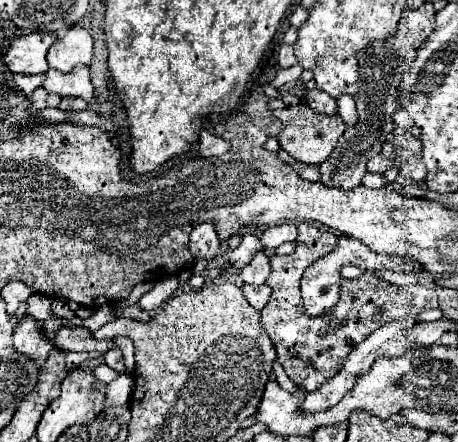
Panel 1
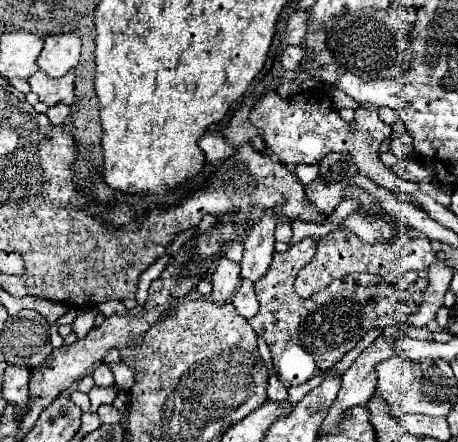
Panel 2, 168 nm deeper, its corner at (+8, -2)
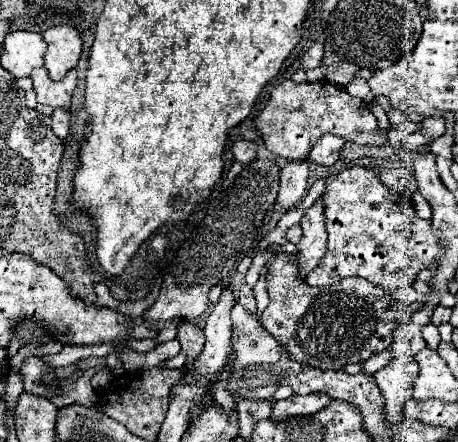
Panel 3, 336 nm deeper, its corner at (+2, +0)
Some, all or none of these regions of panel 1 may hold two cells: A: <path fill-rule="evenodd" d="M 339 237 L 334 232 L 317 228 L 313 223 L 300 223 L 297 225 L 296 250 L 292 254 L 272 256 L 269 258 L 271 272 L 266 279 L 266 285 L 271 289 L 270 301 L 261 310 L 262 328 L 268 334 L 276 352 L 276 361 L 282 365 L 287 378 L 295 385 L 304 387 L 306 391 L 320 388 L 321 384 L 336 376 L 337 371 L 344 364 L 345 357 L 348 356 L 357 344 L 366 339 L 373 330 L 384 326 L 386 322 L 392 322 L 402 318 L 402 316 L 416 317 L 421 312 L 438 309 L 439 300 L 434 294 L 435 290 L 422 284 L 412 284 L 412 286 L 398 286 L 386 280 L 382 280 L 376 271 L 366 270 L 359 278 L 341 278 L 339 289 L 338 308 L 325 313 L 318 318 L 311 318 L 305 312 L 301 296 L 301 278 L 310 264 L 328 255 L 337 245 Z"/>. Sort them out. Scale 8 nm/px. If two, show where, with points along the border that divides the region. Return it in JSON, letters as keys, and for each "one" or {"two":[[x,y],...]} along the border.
{"A":"one"}

